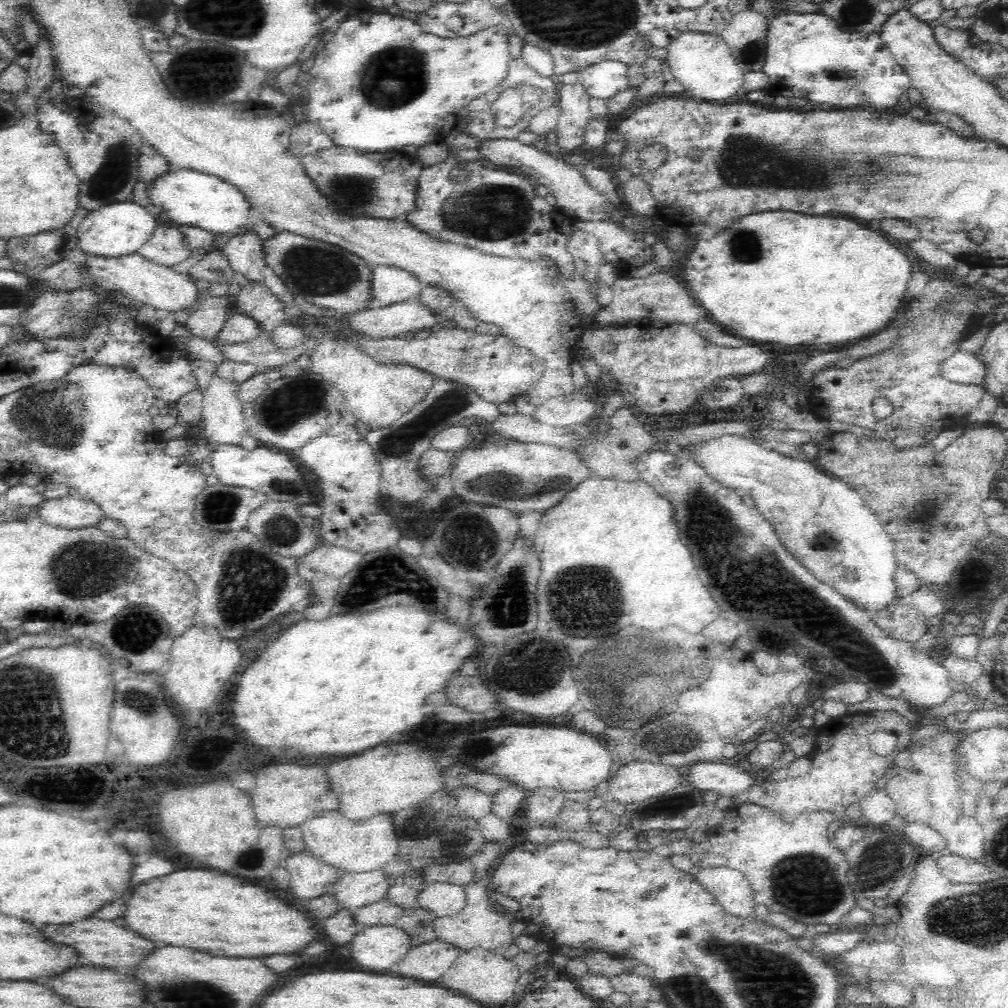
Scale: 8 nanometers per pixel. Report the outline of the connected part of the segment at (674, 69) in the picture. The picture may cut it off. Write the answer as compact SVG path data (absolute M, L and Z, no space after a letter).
M694 30L682 32L668 45L665 60L671 73L684 87L684 94L690 94L692 99L724 100L734 96L744 84L744 74L738 70L739 63L732 58L721 35Z

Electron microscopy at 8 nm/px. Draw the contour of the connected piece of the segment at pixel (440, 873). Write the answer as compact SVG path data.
M471 859L446 864L433 864L425 868L425 882L430 884L444 881L466 887L475 880L476 873L476 867Z

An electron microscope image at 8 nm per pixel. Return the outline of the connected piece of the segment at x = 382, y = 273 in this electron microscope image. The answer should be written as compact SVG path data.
M378 266L372 274L372 308L378 309L397 302L416 299L424 283L410 271L394 266Z

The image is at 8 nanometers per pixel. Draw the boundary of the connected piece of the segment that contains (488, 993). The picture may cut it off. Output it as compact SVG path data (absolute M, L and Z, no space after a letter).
M474 946L465 951L460 951L456 958L458 960L436 982L436 986L460 990L468 998L478 1000L482 1004L502 1004L502 1002L508 1002L506 1006L510 1006L510 1001L514 998L514 994L520 991L518 979L521 974L515 962L508 960L501 953L492 951L484 946Z

